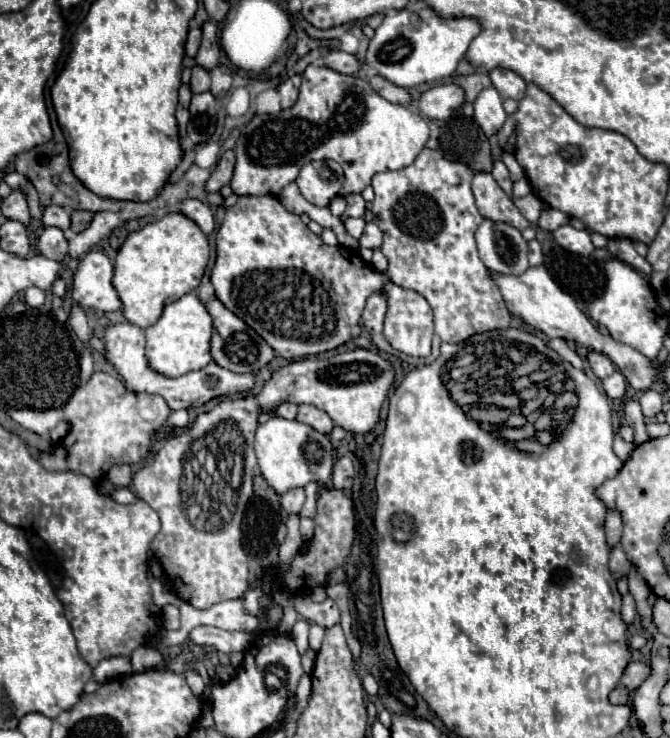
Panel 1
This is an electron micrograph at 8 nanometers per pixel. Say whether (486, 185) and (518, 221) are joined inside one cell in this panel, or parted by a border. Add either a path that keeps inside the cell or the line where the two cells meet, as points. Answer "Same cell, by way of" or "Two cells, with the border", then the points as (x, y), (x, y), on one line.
Same cell, by way of (495, 212)

